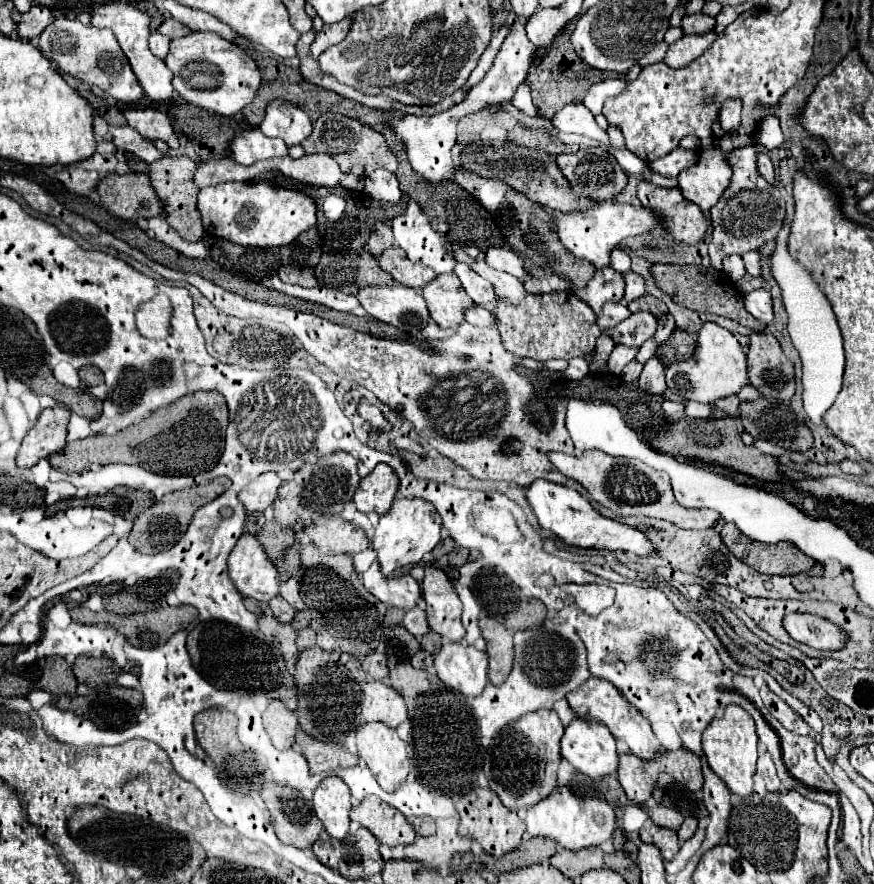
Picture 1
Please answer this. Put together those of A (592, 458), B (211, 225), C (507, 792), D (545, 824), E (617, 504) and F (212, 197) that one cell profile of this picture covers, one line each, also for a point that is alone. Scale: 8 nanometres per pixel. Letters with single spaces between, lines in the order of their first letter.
A E
B F
C
D

